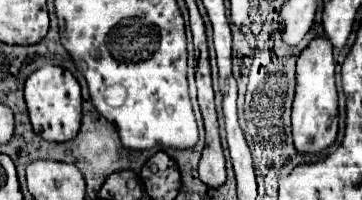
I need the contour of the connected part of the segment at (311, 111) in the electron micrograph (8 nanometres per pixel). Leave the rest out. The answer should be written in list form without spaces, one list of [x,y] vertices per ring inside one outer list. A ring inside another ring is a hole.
[[[324,38],[312,40],[298,58],[296,96],[292,106],[292,136],[298,154],[318,154],[326,150],[338,132],[338,94],[334,84],[332,46]]]

